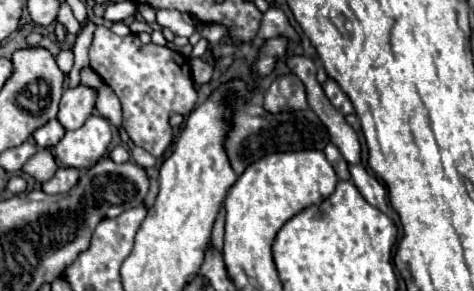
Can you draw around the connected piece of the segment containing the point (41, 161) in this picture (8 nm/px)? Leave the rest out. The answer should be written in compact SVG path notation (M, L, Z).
M38 149L36 151L36 155L32 155L26 163L24 163L24 167L22 167L22 171L26 173L26 175L30 175L30 177L34 177L36 181L48 181L54 173L56 173L56 169L58 169L58 165L56 165L56 159L54 159L54 155L48 151L48 149Z

